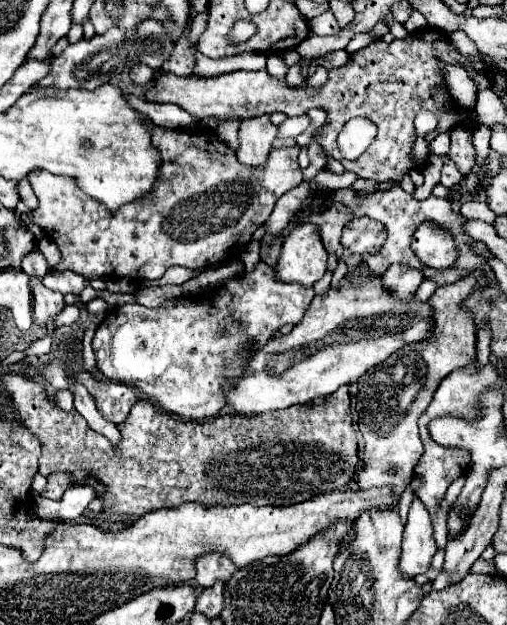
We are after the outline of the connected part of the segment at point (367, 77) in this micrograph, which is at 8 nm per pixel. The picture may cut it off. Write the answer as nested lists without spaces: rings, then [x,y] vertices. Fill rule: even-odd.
[[[427,26],[419,32],[409,34],[403,40],[373,40],[369,46],[351,54],[345,66],[329,70],[327,82],[323,86],[311,88],[309,84],[303,84],[293,88],[287,84],[285,78],[277,80],[269,76],[267,70],[237,70],[219,76],[175,76],[171,72],[161,72],[161,76],[153,80],[153,86],[145,90],[145,100],[157,104],[177,104],[179,108],[189,112],[197,122],[209,116],[219,120],[247,120],[273,112],[283,112],[287,116],[303,116],[309,108],[323,108],[327,112],[325,128],[315,136],[315,140],[323,146],[327,156],[339,160],[347,172],[353,172],[363,180],[399,182],[409,170],[421,170],[427,166],[427,160],[421,160],[413,154],[413,118],[417,112],[427,108],[439,116],[439,130],[427,134],[427,142],[431,142],[437,132],[451,132],[457,126],[471,128],[471,118],[463,118],[461,106],[451,106],[449,110],[443,110],[433,98],[433,90],[447,90],[447,82],[443,76],[443,68],[447,64],[463,68],[471,66],[481,74],[489,72],[485,64],[473,62],[471,58],[459,54],[451,40],[441,34],[441,30]],[[357,116],[379,124],[379,134],[357,160],[345,160],[337,148],[337,134],[341,132],[347,120]]]

